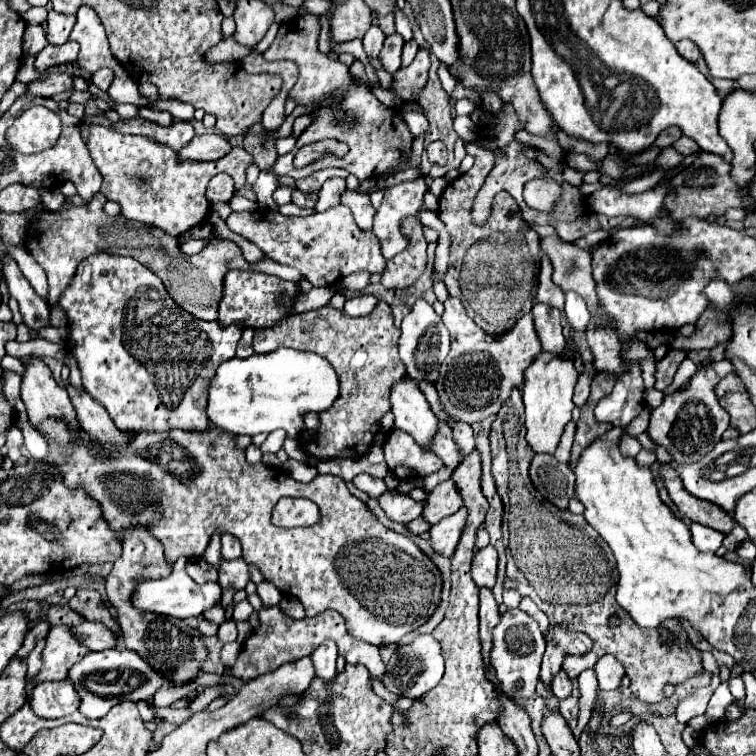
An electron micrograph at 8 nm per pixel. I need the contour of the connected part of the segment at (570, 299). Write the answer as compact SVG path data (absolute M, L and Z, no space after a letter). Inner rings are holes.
M566 293L566 309L564 309L570 325L574 331L586 331L588 321L590 321L590 313L586 309L586 303L580 295L574 293Z

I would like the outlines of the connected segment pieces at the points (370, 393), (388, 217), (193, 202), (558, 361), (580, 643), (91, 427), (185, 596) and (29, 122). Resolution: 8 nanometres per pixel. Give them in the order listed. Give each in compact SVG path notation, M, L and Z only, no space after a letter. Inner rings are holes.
M378 301L374 311L364 317L348 317L346 313L324 305L314 311L292 315L274 327L256 329L254 353L272 353L280 347L312 351L334 367L340 381L340 395L328 411L320 411L320 425L314 431L314 443L300 443L302 451L316 459L362 459L380 429L382 417L390 410L390 387L404 375L404 365L398 357L400 329L394 327L394 317L384 301Z
M422 177L384 191L382 211L376 211L372 227L374 235L380 239L384 259L392 259L408 245L408 239L404 239L400 231L400 221L408 215L418 215L418 209L424 205L426 189L428 187Z
M94 125L94 135L88 143L88 151L102 175L102 195L110 201L120 203L124 217L150 227L158 227L172 237L184 235L188 229L204 221L210 209L206 201L206 187L216 173L226 171L240 189L246 183L246 167L252 163L252 155L246 155L242 147L232 149L218 161L180 163L176 159L176 153L166 145L160 145L142 135L122 135L102 125Z
M540 353L536 363L532 363L524 373L524 407L526 407L526 443L536 453L550 453L554 455L560 435L566 423L572 419L572 393L578 381L578 371L574 369L572 353L564 357L554 357L548 353Z
M560 627L548 629L548 645L542 661L542 681L546 687L550 687L552 677L556 671L562 669L564 655L586 655L592 649L592 639L584 633L568 633L560 631Z
M66 383L66 391L84 431L88 431L100 443L116 443L118 447L128 445L128 435L116 429L100 401L94 401L86 389L72 387L70 383Z
M180 559L174 567L172 573L164 579L148 579L144 583L138 583L134 593L132 593L132 605L138 611L150 611L158 615L168 615L176 619L186 619L186 617L196 617L204 613L206 609L214 607L216 601L220 601L220 585L218 583L196 583L190 579L190 575L184 571L184 561Z
M30 107L6 131L8 143L20 153L38 153L60 137L60 117L46 107Z

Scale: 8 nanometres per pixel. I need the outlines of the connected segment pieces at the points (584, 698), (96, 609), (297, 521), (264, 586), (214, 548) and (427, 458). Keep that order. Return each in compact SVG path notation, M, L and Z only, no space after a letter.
M588 669L578 677L578 689L580 689L580 717L578 724L572 730L574 737L578 741L582 731L586 728L590 717L592 717L592 703L598 693L598 681L593 669Z
M78 589L76 595L70 599L70 609L74 609L82 619L86 621L100 621L104 623L112 633L120 635L120 627L118 623L112 619L112 615L108 613L106 603L100 599L100 595L92 589Z
M282 497L272 511L272 525L282 529L312 527L320 523L320 509L316 503L306 499Z
M263 580L256 587L256 593L260 596L263 606L274 606L281 602L282 592L269 581Z
M214 535L212 537L212 543L210 543L210 547L208 547L208 551L204 553L204 559L212 565L212 567L220 567L220 537L218 535Z
M394 429L388 441L384 443L384 455L388 469L398 479L416 479L430 473L436 473L444 467L432 451L420 447L406 431Z

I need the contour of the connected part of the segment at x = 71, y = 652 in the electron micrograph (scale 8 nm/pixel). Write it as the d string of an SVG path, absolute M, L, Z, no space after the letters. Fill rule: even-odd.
M56 625L50 629L46 637L46 647L42 651L42 669L40 673L32 679L34 685L44 683L44 681L60 681L66 679L68 667L76 663L76 659L82 659L82 655L88 653L80 643L68 635L68 627Z

